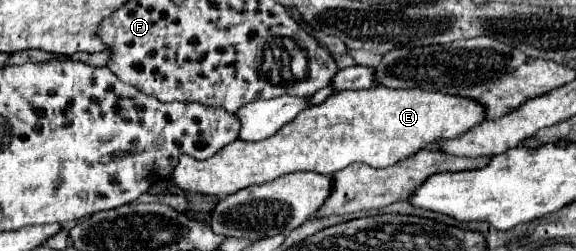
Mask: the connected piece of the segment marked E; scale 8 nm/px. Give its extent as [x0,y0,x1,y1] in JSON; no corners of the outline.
[168,85,484,197]

